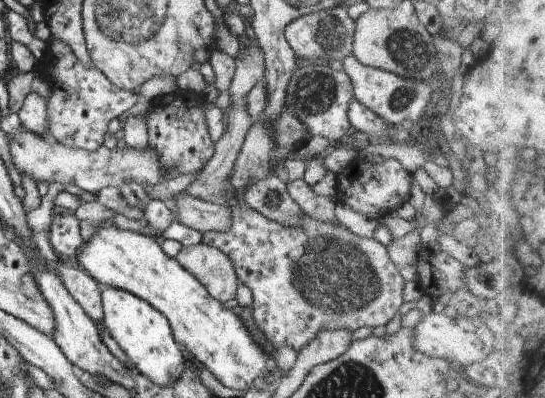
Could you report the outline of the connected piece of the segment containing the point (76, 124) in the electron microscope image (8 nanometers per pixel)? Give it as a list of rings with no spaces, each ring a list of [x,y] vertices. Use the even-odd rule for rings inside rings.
[[[52,37],[43,45],[38,57],[32,71],[49,85],[50,93],[45,100],[46,129],[49,137],[63,146],[86,151],[94,151],[102,146],[102,139],[110,119],[120,116],[124,110],[132,107],[138,95],[130,90],[114,87],[114,84],[92,64],[84,67],[72,55],[66,43],[54,40]]]

